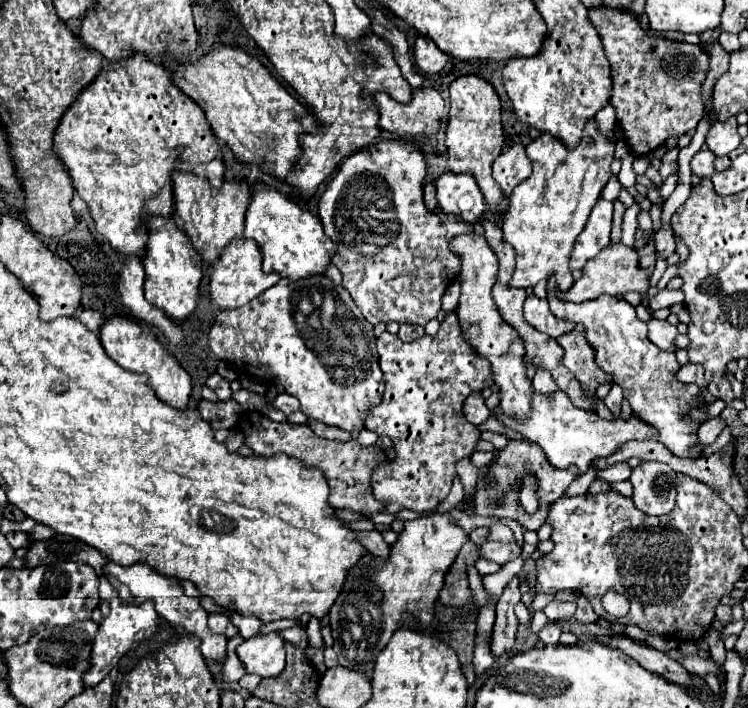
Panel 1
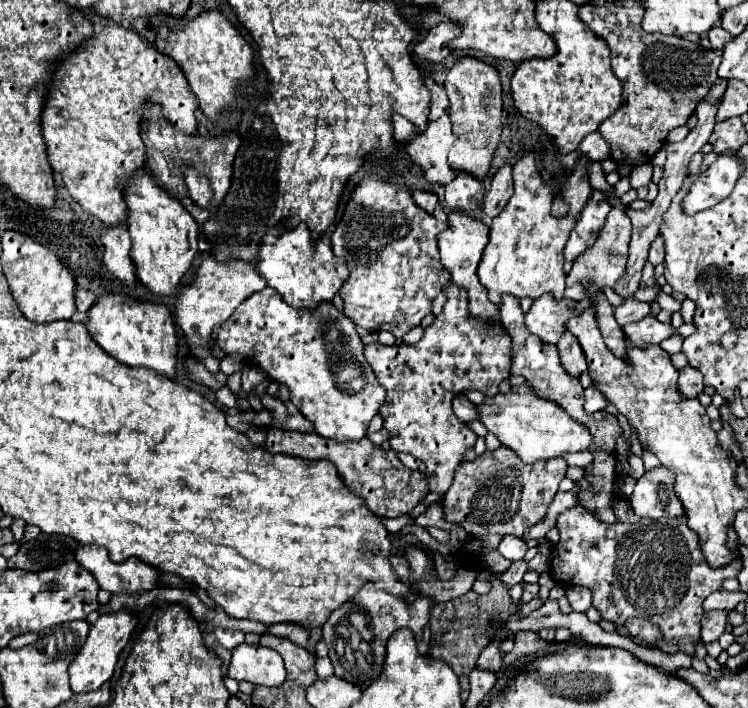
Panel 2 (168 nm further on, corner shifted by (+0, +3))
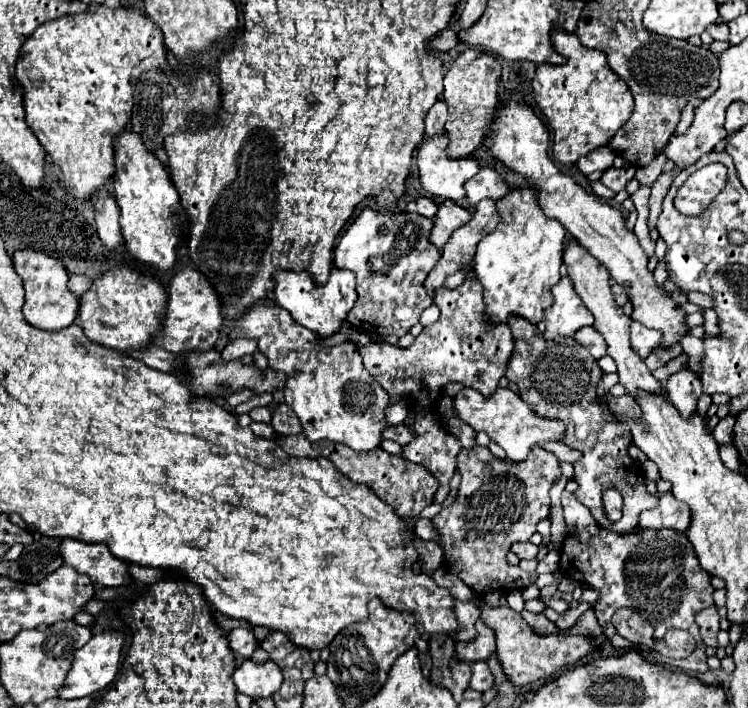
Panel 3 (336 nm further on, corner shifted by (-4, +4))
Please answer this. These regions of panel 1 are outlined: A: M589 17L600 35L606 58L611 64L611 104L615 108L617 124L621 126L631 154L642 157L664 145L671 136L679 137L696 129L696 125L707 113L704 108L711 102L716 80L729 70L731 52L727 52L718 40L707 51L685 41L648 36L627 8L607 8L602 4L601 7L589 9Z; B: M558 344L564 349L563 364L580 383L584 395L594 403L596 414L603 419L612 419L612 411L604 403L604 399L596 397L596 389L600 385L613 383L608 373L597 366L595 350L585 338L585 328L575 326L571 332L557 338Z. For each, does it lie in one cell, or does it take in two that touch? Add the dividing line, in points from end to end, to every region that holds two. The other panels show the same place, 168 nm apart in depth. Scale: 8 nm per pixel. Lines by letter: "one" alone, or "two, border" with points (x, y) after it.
A: two, border (707, 51), (708, 66), (702, 82), (701, 92), (701, 97), (707, 104)
B: one

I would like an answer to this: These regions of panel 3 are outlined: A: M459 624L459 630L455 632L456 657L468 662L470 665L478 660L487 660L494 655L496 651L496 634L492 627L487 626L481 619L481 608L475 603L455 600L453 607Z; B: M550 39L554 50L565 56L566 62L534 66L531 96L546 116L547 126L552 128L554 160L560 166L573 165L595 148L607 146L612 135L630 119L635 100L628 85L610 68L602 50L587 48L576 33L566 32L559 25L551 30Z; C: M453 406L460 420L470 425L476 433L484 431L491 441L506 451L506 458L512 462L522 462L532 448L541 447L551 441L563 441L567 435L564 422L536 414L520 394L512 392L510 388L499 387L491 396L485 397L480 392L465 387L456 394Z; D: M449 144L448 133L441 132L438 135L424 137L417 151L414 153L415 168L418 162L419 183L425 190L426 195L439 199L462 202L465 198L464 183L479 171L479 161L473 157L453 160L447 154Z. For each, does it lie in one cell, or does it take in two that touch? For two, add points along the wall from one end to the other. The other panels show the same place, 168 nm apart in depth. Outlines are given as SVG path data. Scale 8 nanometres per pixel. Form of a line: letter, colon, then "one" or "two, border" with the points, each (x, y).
A: two, border (480, 619), (474, 624), (476, 633), (469, 641), (457, 641)
B: one
C: one
D: one

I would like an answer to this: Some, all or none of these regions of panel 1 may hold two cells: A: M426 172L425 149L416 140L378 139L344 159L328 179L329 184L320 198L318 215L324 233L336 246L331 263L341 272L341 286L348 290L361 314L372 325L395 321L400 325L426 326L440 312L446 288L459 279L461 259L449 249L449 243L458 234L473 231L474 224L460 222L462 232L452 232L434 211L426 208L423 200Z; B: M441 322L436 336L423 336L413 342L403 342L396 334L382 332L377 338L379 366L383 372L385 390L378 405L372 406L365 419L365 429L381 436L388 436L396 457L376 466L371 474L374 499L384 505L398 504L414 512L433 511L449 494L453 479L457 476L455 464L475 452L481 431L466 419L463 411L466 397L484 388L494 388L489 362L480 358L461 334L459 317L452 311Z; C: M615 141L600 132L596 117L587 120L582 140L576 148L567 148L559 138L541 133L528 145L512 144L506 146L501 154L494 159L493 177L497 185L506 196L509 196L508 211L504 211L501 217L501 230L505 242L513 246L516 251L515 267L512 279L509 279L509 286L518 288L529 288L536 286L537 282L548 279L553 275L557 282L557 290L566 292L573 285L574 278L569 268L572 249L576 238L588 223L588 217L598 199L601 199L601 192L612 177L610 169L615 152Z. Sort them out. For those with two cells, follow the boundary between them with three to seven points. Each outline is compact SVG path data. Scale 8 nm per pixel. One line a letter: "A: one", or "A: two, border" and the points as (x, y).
A: one
B: one
C: two, border (525, 145), (525, 154), (531, 162), (531, 171), (509, 195)

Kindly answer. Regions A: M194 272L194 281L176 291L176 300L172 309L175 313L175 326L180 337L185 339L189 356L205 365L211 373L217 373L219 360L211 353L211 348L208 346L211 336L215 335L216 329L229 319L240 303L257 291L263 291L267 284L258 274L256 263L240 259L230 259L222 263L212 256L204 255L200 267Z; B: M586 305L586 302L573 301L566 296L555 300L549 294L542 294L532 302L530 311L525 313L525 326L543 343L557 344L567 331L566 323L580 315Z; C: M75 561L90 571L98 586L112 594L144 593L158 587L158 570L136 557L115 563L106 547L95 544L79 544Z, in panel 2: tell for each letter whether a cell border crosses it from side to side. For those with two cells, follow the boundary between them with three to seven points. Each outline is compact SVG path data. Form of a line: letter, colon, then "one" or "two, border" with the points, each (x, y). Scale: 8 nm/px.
A: one
B: one
C: one

